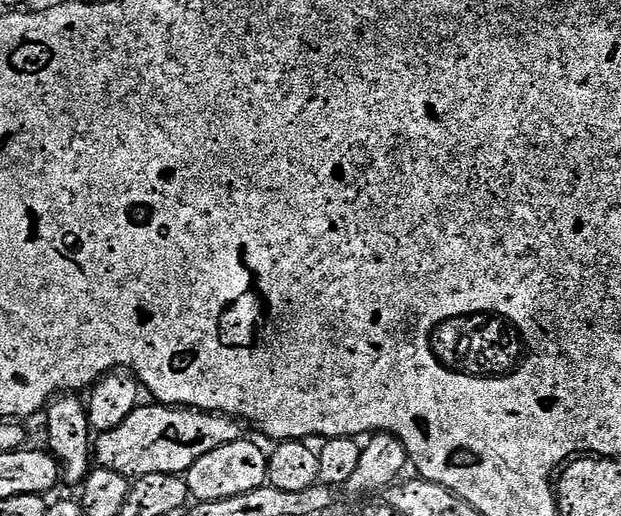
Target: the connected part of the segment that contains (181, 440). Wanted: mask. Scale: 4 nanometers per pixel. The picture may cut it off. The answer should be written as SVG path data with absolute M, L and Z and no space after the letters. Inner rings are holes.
M147 403L137 406L120 428L95 437L94 456L101 467L129 478L171 472L187 474L202 454L210 454L218 446L241 439L239 419L218 412L199 412L197 408Z

